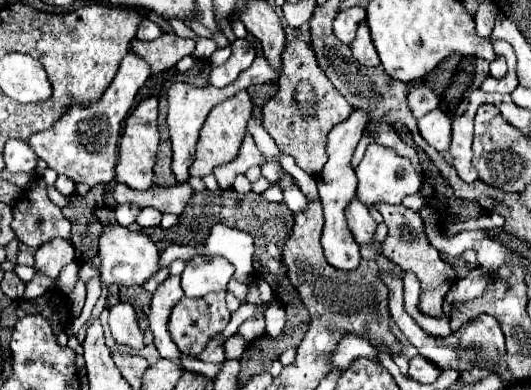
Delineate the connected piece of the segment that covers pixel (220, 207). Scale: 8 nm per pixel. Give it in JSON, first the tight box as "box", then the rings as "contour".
{"box":[141,188,309,334],"contour":[[[233,188],[203,190],[189,198],[189,204],[183,210],[183,214],[179,216],[175,226],[171,226],[169,230],[163,230],[161,226],[153,226],[153,228],[143,228],[141,232],[147,234],[147,238],[151,238],[155,242],[155,246],[159,246],[159,250],[163,252],[169,244],[181,244],[181,246],[205,244],[207,234],[213,224],[225,224],[231,228],[239,228],[253,236],[253,240],[255,240],[255,254],[253,254],[255,274],[259,278],[265,278],[269,282],[269,286],[273,286],[275,296],[279,296],[279,300],[283,302],[285,308],[287,306],[293,308],[293,310],[287,310],[285,332],[291,334],[293,328],[297,328],[301,324],[309,324],[309,312],[297,310],[297,308],[301,308],[301,302],[299,302],[295,288],[291,286],[291,282],[287,278],[287,268],[283,266],[283,260],[281,260],[281,250],[285,244],[285,238],[291,234],[291,228],[293,228],[293,212],[285,206],[285,202],[269,202],[261,194],[253,194],[253,192],[237,194]]]}

